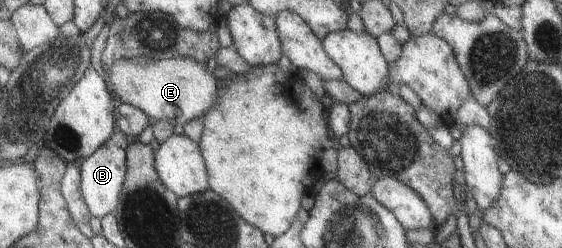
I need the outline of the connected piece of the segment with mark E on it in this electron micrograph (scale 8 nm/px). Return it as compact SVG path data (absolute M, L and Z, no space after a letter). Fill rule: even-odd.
M120 58L114 60L108 68L107 82L119 102L139 108L152 122L170 120L172 124L185 125L194 118L202 118L208 110L212 110L218 102L218 79L206 68L204 62L192 58Z

